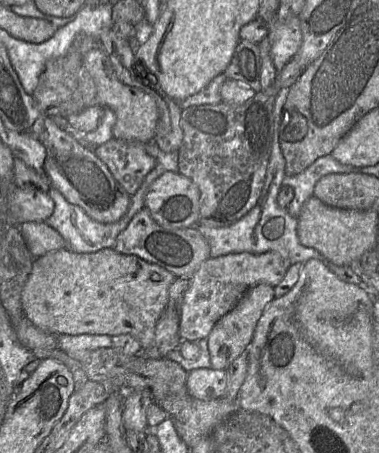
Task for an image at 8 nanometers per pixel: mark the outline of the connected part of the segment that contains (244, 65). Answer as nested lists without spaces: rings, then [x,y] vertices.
[[[241,40],[235,48],[235,51],[233,53],[229,65],[222,73],[217,75],[215,79],[220,75],[225,75],[227,80],[233,79],[237,82],[242,81],[243,83],[246,83],[242,85],[248,86],[254,89],[256,92],[260,91],[261,90],[261,82],[260,82],[261,55],[260,55],[258,44]]]

